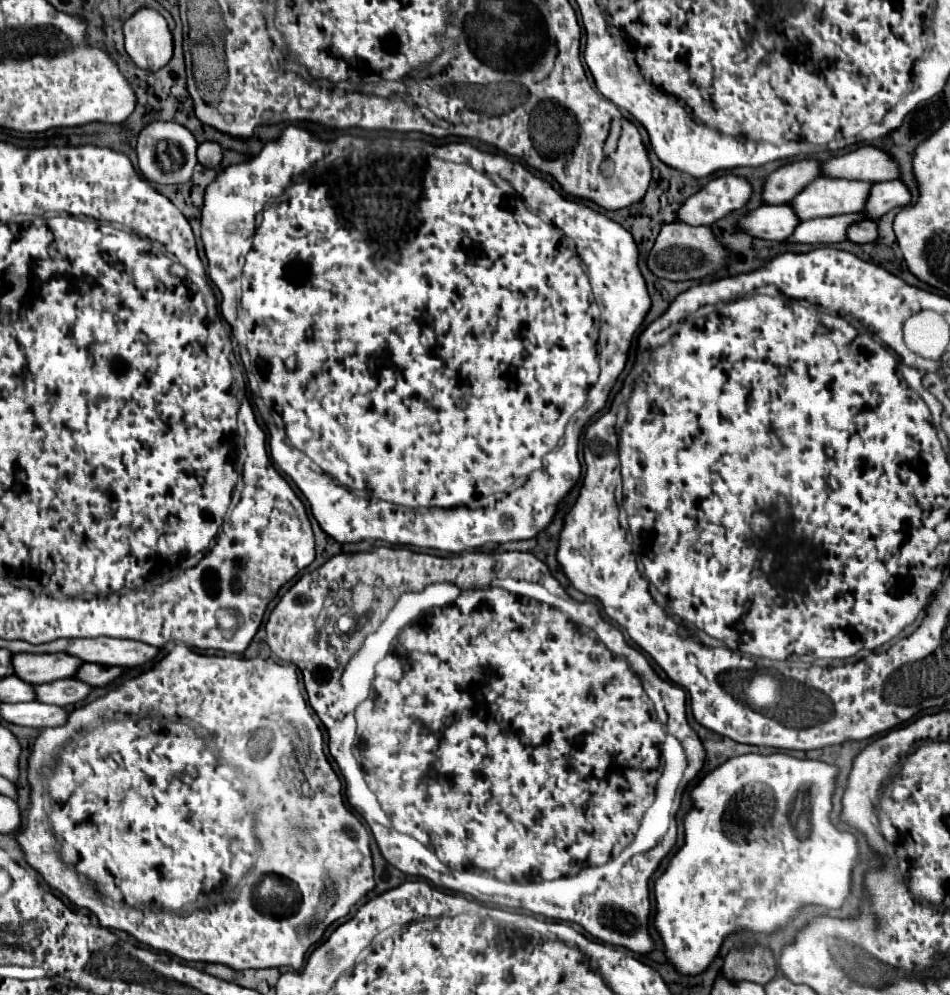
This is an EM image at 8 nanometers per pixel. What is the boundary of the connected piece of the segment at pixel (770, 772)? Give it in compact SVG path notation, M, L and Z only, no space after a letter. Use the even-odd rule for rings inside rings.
M771 753L771 755L741 755L741 757L733 757L729 761L725 761L723 765L719 765L715 771L711 771L693 791L691 795L695 795L695 809L685 817L685 845L671 857L665 873L655 881L655 903L657 903L657 915L655 915L655 927L661 933L663 945L665 945L665 955L667 959L671 959L671 963L679 969L679 973L683 975L697 975L701 971L705 971L709 967L709 963L715 959L723 939L727 933L735 931L735 929L751 929L755 933L771 933L777 927L785 925L791 915L807 905L807 903L817 903L817 905L825 905L825 907L841 907L847 893L849 893L849 875L851 869L855 865L855 857L857 857L857 843L855 837L847 831L839 831L829 823L829 813L831 813L831 795L835 789L835 775L837 775L837 767L827 765L823 761L811 761L811 759L795 759L791 755L785 753ZM790 813L807 813L809 821L815 819L813 813L819 813L819 825L813 827L813 823L809 825L801 825L795 827L792 825Z

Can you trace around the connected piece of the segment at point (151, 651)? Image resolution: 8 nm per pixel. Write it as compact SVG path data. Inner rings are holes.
M95 637L95 639L71 639L69 653L99 665L119 665L119 667L139 667L157 657L159 649L147 643L129 641L129 639L111 639L111 637Z

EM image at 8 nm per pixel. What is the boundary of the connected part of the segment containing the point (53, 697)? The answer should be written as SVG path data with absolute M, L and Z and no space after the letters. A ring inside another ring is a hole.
M63 679L63 681L53 681L47 685L37 685L37 701L41 703L51 703L51 705L75 705L83 699L87 699L87 695L93 691L91 685L87 685L85 681L79 679Z

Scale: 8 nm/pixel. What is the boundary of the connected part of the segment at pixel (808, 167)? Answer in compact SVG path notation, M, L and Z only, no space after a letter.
M803 159L779 167L765 181L765 191L763 191L765 203L769 205L789 203L805 189L805 185L821 177L819 169L821 169L821 161L815 159Z

